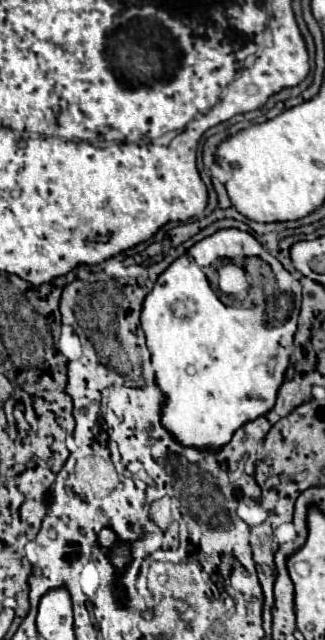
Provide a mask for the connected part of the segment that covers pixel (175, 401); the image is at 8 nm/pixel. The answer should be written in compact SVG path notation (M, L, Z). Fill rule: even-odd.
M224 229L202 239L200 243L190 247L186 255L178 257L158 277L152 293L144 301L140 321L148 339L156 385L162 389L166 397L162 403L160 419L164 429L172 433L174 439L178 439L178 443L182 443L184 447L196 447L196 449L210 447L210 451L220 451L226 443L230 443L234 431L238 431L248 421L266 415L274 407L278 389L284 383L284 373L292 355L292 339L296 333L300 295L302 295L300 281L286 271L280 261L270 255L250 233L238 229ZM220 255L262 259L272 267L278 281L278 295L286 295L286 297L274 297L274 301L270 299L260 307L248 309L248 325L244 331L230 331L230 309L216 297L204 273L204 267L210 267Z

